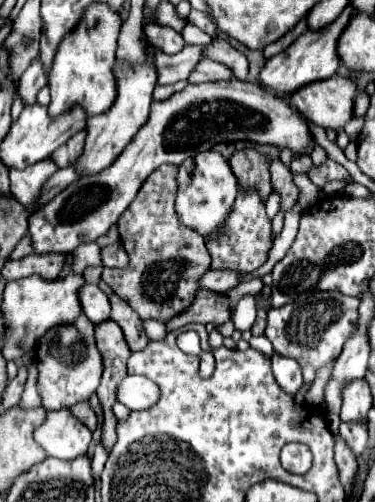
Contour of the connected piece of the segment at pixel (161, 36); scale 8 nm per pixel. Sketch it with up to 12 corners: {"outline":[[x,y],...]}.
{"outline":[[163,25],[145,27],[161,51],[175,55],[185,47],[181,33]]}

